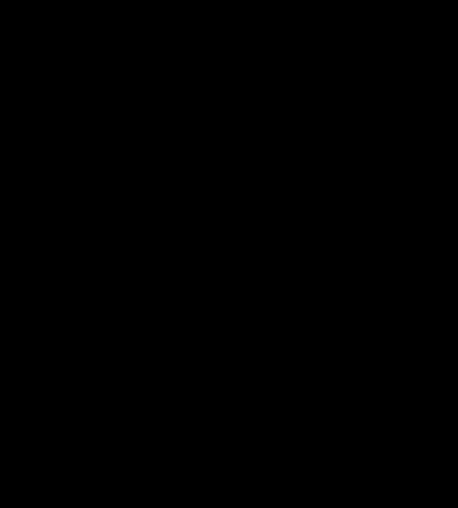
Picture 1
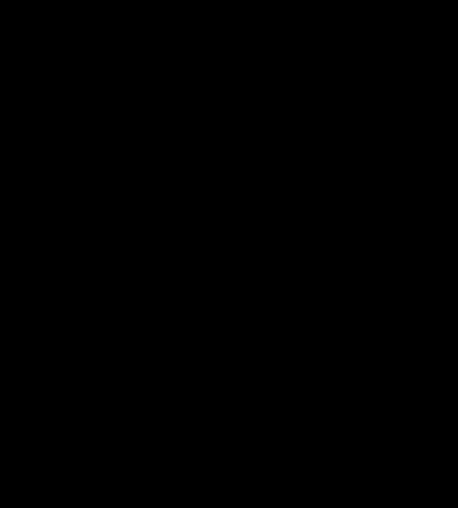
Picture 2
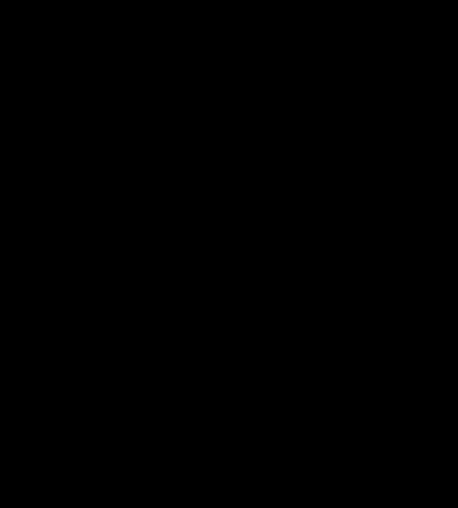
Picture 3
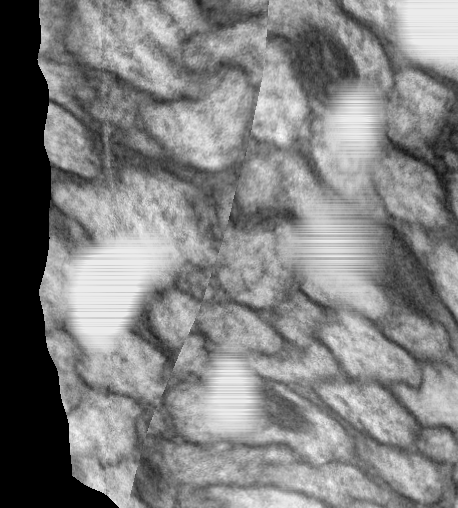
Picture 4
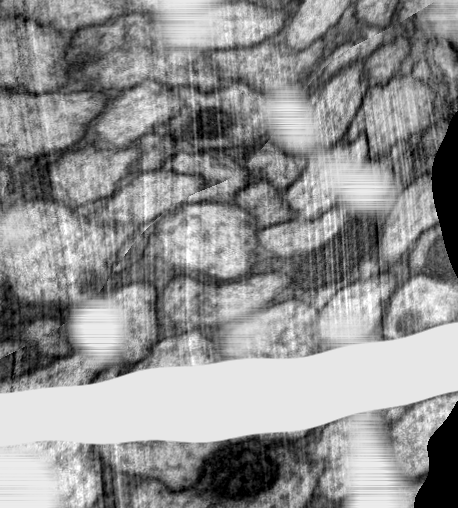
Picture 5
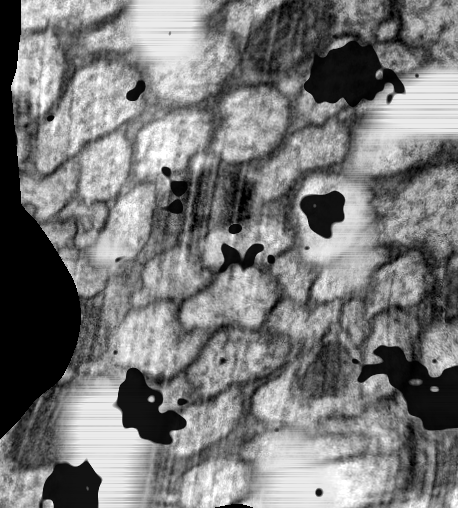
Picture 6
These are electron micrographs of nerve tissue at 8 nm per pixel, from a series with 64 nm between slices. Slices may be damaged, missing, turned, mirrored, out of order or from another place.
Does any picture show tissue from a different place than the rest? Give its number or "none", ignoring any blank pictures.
none

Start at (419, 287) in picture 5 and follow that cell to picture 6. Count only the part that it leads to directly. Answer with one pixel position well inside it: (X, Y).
(104, 167)

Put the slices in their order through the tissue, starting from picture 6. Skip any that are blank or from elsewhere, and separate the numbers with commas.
6, 4, 5

